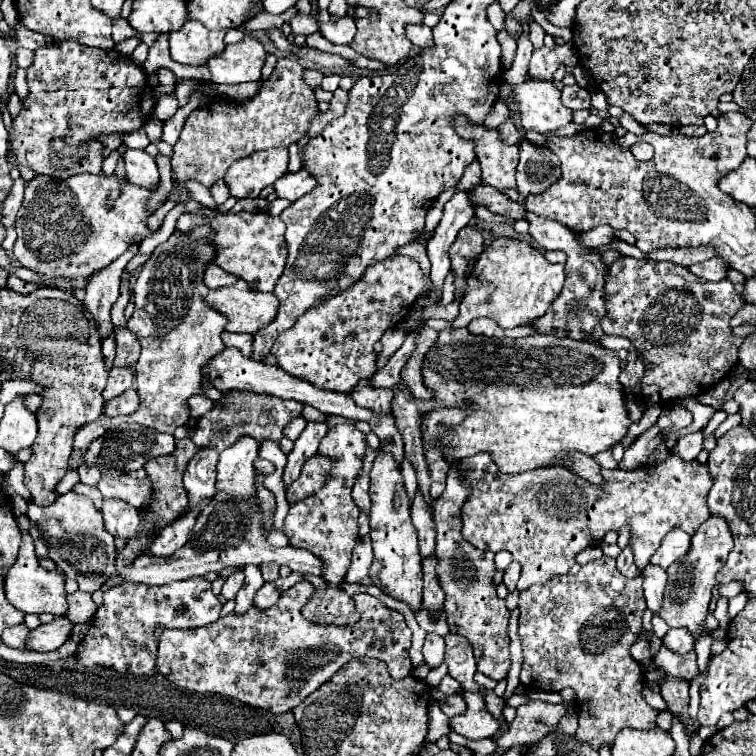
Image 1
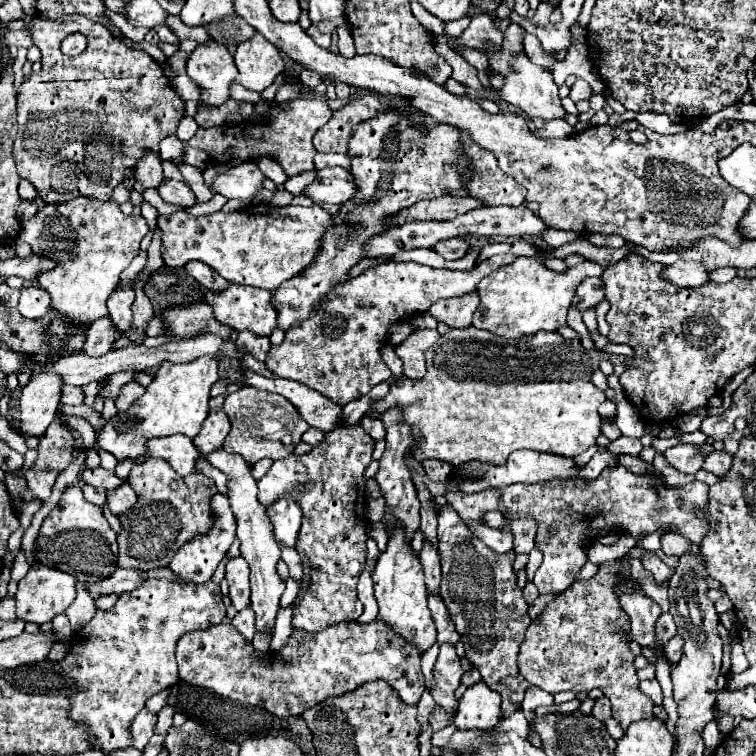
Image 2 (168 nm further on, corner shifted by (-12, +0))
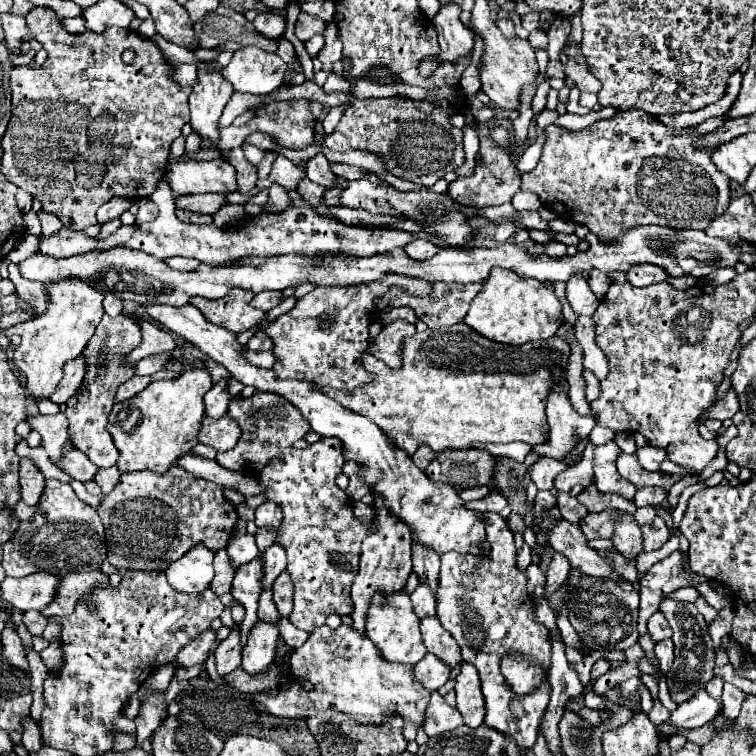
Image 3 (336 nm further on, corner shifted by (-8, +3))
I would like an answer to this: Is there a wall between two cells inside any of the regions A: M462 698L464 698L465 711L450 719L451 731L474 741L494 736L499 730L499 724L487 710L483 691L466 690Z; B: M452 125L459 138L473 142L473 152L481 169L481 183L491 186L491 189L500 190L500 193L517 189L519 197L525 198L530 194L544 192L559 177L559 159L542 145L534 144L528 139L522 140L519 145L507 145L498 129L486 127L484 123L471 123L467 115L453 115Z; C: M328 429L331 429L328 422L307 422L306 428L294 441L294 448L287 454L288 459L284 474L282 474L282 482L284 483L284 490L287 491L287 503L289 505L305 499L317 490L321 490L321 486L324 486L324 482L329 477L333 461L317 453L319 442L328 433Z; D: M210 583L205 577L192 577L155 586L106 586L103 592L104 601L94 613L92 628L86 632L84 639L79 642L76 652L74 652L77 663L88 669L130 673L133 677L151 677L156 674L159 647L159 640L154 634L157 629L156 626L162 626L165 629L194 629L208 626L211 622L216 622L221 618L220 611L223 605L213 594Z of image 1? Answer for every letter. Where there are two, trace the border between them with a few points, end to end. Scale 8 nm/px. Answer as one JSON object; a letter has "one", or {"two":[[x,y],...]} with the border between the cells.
{"A":"one","B":{"two":[[519,145],[514,175],[517,188]]},"C":{"two":[[317,453],[303,465],[302,471],[287,491]]},"D":"one"}

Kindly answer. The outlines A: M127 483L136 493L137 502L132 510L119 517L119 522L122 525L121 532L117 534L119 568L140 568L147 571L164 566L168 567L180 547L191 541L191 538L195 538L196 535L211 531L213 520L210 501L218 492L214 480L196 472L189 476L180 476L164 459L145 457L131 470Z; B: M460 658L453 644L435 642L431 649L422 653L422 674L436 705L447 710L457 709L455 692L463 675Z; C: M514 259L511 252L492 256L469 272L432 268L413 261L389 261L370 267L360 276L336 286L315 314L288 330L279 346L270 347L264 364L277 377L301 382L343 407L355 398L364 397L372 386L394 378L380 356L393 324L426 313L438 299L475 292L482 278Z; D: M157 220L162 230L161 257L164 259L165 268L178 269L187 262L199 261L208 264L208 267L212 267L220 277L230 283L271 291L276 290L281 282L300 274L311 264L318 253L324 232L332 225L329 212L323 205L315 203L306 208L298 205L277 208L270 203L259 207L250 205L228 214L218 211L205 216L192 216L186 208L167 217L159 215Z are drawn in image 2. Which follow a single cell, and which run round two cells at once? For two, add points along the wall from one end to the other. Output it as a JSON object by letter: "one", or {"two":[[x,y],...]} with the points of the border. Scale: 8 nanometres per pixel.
{"A":"one","B":{"two":[[440,643],[437,658],[433,665],[433,684],[428,688]]},"C":"one","D":"one"}

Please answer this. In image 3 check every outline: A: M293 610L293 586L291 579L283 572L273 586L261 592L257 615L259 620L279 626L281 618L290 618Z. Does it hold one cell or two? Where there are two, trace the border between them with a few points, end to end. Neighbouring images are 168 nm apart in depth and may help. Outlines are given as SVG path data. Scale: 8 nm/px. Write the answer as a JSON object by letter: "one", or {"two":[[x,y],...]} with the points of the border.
{"A":{"two":[[271,587],[271,600],[281,617]]}}

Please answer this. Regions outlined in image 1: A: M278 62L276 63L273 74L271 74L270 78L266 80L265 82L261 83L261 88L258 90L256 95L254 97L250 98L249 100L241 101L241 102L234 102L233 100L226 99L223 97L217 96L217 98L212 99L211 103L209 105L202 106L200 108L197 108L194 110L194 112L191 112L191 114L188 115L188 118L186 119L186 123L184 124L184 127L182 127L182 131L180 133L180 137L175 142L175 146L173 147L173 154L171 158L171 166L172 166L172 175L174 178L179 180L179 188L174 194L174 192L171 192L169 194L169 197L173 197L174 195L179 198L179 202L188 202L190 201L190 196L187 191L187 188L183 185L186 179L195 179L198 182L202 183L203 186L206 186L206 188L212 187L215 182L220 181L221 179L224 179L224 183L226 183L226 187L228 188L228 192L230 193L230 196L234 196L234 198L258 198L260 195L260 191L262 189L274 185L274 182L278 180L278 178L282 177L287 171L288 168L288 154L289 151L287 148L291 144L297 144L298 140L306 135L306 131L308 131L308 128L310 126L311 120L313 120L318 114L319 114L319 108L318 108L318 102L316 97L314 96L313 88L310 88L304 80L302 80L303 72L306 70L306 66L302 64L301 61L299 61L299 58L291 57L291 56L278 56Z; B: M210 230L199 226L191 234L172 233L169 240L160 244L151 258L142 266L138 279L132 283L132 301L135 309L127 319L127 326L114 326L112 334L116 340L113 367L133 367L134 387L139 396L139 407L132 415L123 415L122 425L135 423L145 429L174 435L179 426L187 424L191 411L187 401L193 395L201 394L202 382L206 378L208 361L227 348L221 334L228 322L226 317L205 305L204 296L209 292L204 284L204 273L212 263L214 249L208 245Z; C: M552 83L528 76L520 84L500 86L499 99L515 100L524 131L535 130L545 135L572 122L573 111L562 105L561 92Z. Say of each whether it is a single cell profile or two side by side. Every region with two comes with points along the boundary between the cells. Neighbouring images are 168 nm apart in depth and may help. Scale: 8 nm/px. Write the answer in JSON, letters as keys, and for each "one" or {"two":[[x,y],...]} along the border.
{"A":{"two":[[286,149],[263,149],[260,152],[254,152],[241,157],[227,168],[223,178]]},"B":{"two":[[126,327],[137,338],[140,346],[139,355],[133,366]]},"C":"one"}

